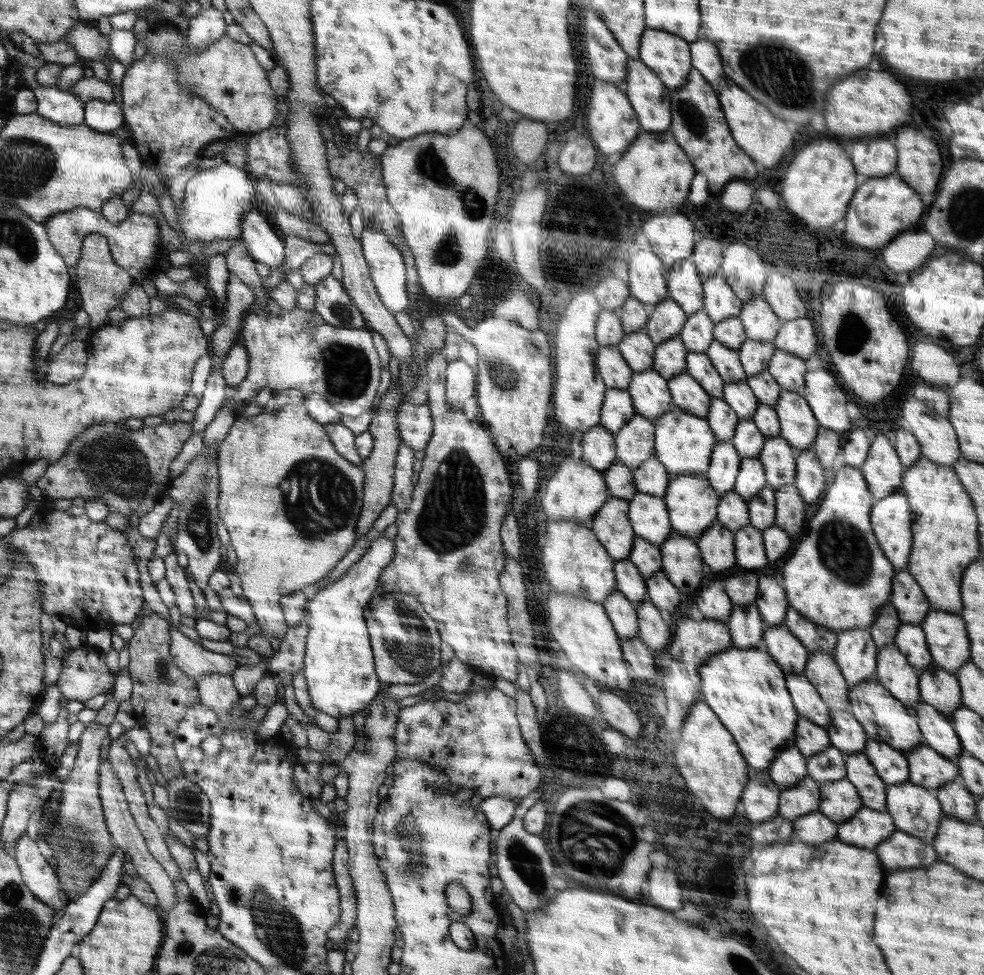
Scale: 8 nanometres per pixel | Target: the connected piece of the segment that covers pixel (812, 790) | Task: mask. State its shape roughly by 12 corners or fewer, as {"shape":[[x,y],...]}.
{"shape":[[806,776],[780,792],[778,814],[819,811],[820,786]]}

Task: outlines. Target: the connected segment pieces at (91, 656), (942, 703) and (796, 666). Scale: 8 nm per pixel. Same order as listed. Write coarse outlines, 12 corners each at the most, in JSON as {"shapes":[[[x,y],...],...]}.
{"shapes":[[[88,642],[70,650],[57,681],[85,703],[114,690],[106,654]],[[919,672],[921,702],[951,721],[961,704],[953,673]],[[783,625],[762,640],[784,675],[802,675],[809,653]]]}

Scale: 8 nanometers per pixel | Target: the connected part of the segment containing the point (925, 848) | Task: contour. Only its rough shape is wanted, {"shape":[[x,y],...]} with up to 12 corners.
{"shape":[[896,829],[876,854],[890,870],[930,866],[932,846]]}

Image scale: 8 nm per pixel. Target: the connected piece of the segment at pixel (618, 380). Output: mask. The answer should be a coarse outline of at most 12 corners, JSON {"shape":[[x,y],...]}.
{"shape":[[598,346],[607,388],[628,390],[634,372],[617,346]]}

